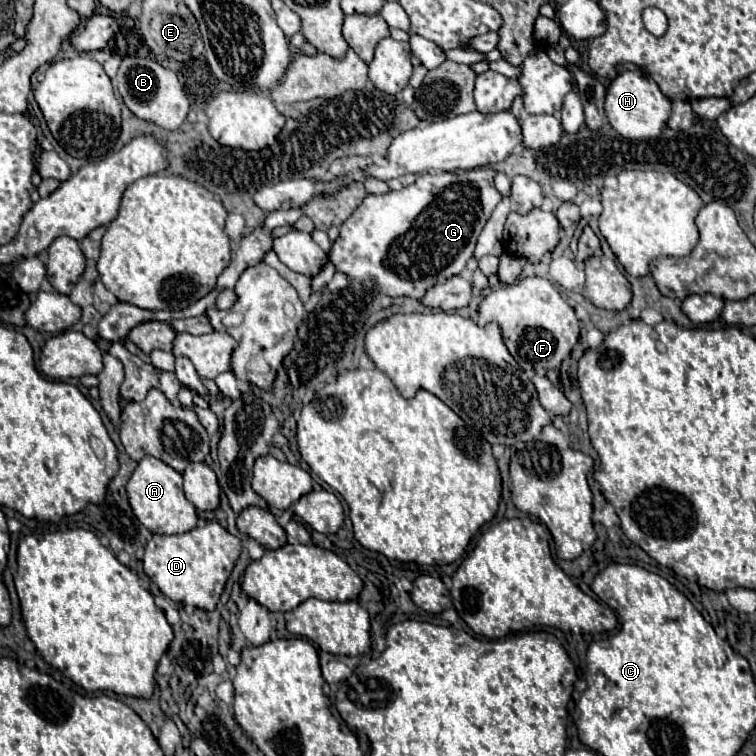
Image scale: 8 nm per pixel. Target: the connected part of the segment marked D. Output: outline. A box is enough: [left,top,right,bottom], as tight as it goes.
[143,522,241,610]

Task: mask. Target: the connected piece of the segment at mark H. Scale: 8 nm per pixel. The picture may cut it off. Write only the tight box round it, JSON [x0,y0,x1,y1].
[605,72,671,140]

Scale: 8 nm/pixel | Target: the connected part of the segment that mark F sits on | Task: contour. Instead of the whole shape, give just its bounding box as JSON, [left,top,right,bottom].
[477,276,579,374]

